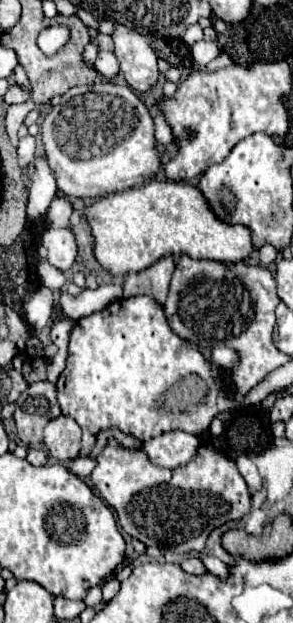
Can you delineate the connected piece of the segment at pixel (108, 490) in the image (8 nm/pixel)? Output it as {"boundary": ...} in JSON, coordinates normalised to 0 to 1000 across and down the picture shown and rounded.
{"boundary":[[[372,706],[372,713],[324,735],[324,751],[304,761],[317,783],[338,796],[392,819],[399,838],[427,857],[481,867],[495,876],[577,880],[597,889],[686,889],[700,883],[706,860],[761,844],[768,838],[823,835],[857,815],[857,793],[836,767],[816,761],[809,745],[741,722],[720,713],[686,713],[666,735],[652,735],[631,748],[604,748],[590,754],[529,748],[488,722],[440,722],[413,716],[399,706]]]}

